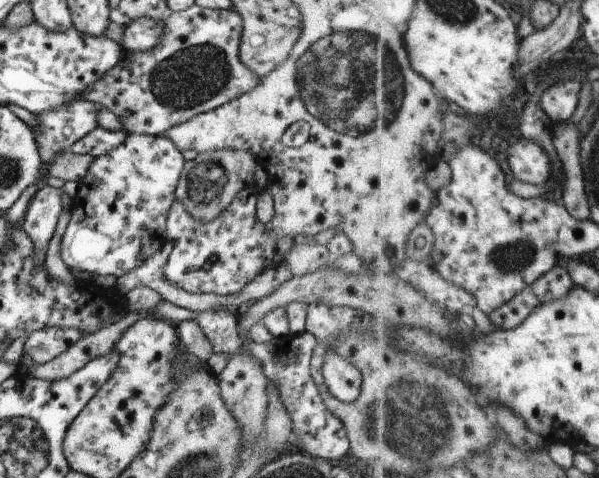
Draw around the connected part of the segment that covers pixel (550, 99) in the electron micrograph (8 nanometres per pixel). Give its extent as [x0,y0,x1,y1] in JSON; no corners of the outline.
[541,81,580,122]

